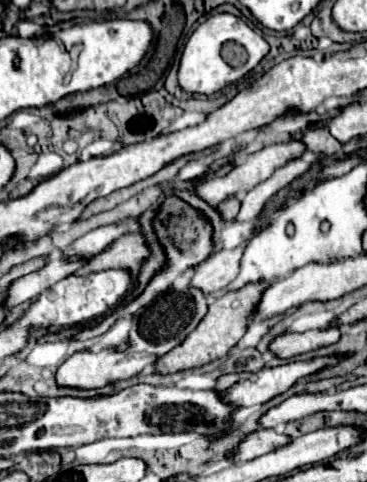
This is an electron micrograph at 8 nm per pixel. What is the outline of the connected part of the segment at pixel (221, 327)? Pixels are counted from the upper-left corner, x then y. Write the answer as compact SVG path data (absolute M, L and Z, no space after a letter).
M245 286L245 288L237 290L237 294L225 294L221 298L215 298L209 304L209 312L199 322L199 326L191 334L187 334L187 338L179 346L169 350L165 356L161 356L155 362L155 372L173 374L173 372L205 366L217 358L225 358L227 352L245 334L245 324L249 324L249 318L245 318L245 314L249 314L249 306L253 306L253 302L257 302L257 294L261 294L261 290L265 290L265 286Z

